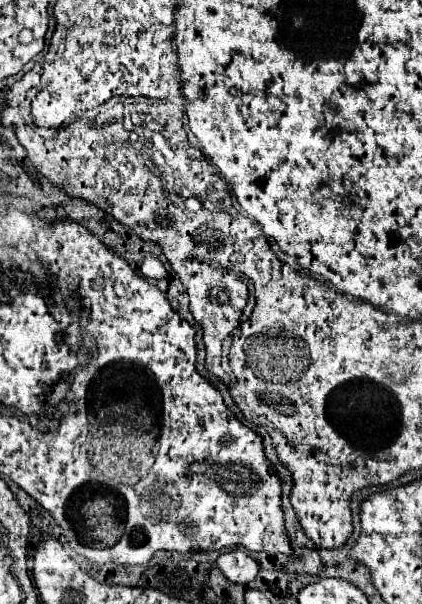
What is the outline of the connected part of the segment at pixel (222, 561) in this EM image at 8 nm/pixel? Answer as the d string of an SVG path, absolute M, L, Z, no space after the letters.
M226 551L216 559L216 565L232 583L250 583L258 575L258 563L244 551Z

